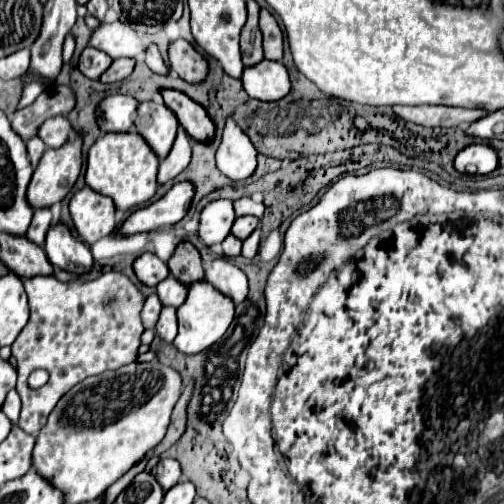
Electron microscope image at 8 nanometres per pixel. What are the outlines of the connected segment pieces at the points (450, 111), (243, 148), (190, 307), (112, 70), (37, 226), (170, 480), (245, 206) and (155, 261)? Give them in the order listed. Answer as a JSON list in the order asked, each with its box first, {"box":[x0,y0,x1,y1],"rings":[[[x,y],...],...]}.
[{"box":[394,105,484,127],"rings":[[[398,105],[394,107],[394,113],[404,121],[424,127],[458,127],[462,123],[472,123],[484,115],[484,111],[444,105],[416,105],[416,107]]]},{"box":[216,119,256,181],"rings":[[[228,119],[222,143],[216,153],[216,165],[230,181],[246,181],[256,171],[256,149],[248,135]]]},{"box":[174,283,234,355],"rings":[[[196,283],[196,287],[188,287],[188,297],[184,305],[178,309],[178,335],[174,339],[174,347],[184,355],[194,355],[210,345],[214,345],[230,327],[234,319],[234,303],[224,299],[210,283]]]},{"box":[100,59,136,83],"rings":[[[114,59],[112,65],[108,67],[108,71],[100,77],[102,83],[114,83],[114,81],[122,81],[126,79],[132,71],[134,71],[134,65],[136,65],[136,59]]]},{"box":[28,207,54,245],"rings":[[[40,207],[40,209],[34,209],[34,219],[32,219],[32,227],[28,229],[28,239],[34,241],[36,245],[42,245],[44,243],[44,237],[52,225],[54,217],[52,217],[52,209],[50,207]]]},{"box":[152,459,182,491],"rings":[[[160,459],[160,463],[152,469],[152,475],[156,477],[156,481],[162,485],[164,491],[172,489],[176,483],[180,483],[182,477],[182,469],[180,463],[176,459]]]},{"box":[234,197,264,217],"rings":[[[242,197],[242,199],[234,201],[234,211],[236,211],[236,217],[244,217],[244,215],[262,217],[264,205],[262,205],[262,203],[256,203],[256,201],[248,199],[248,197]]]},{"box":[134,253,170,287],"rings":[[[142,253],[134,261],[134,271],[136,271],[136,277],[140,279],[140,283],[144,283],[148,287],[156,287],[160,281],[164,281],[170,275],[168,265],[164,261],[160,261],[154,253]]]}]

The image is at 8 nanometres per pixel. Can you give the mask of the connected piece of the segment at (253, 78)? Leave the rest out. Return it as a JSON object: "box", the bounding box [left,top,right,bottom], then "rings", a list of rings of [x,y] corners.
{"box":[242,59,290,101],"rings":[[[262,59],[242,73],[244,91],[260,101],[278,101],[290,91],[288,71],[280,61]]]}

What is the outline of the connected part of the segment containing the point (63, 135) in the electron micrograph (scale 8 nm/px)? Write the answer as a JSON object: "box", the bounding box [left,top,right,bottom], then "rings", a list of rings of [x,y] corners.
{"box":[38,115,70,147],"rings":[[[56,115],[46,119],[40,129],[38,129],[38,137],[48,145],[48,147],[60,147],[68,141],[70,137],[70,123],[64,115]]]}

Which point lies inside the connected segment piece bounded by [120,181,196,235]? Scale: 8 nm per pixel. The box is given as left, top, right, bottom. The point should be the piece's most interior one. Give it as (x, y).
(174, 205)

